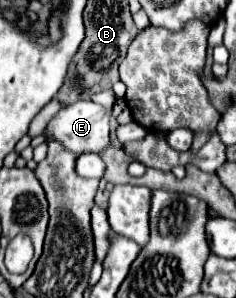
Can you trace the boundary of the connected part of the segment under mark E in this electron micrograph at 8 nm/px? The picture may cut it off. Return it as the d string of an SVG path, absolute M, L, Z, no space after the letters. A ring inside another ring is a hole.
M76 101L56 113L46 133L78 155L100 153L110 143L110 117L112 109L92 101Z

